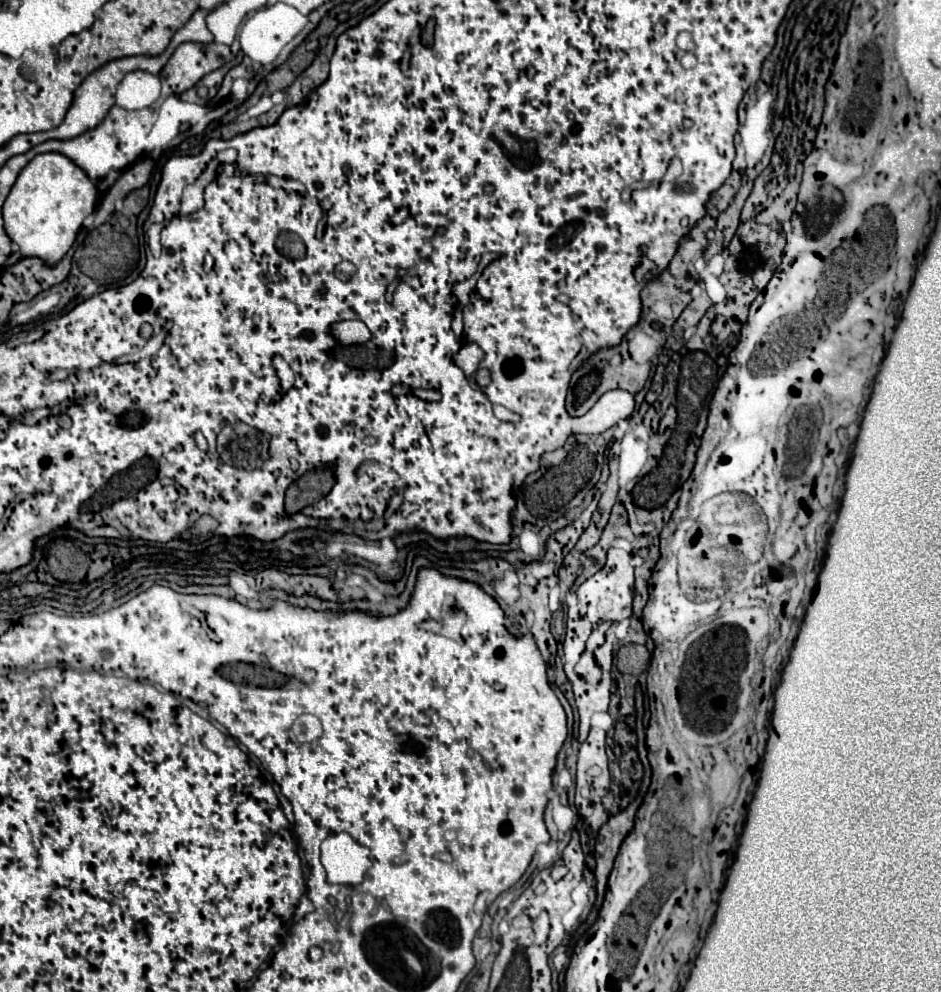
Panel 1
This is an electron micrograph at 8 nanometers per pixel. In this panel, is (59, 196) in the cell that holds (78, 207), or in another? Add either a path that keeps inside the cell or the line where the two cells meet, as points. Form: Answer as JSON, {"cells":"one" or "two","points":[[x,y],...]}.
{"cells":"one","points":[[68,201]]}

